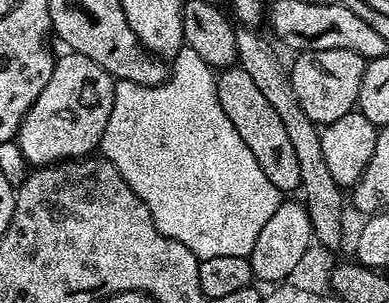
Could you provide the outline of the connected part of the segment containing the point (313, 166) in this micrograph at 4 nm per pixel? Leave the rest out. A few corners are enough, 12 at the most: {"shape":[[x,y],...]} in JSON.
{"shape":[[241,25],[236,64],[279,115],[316,244],[337,249],[343,189],[270,38]]}

